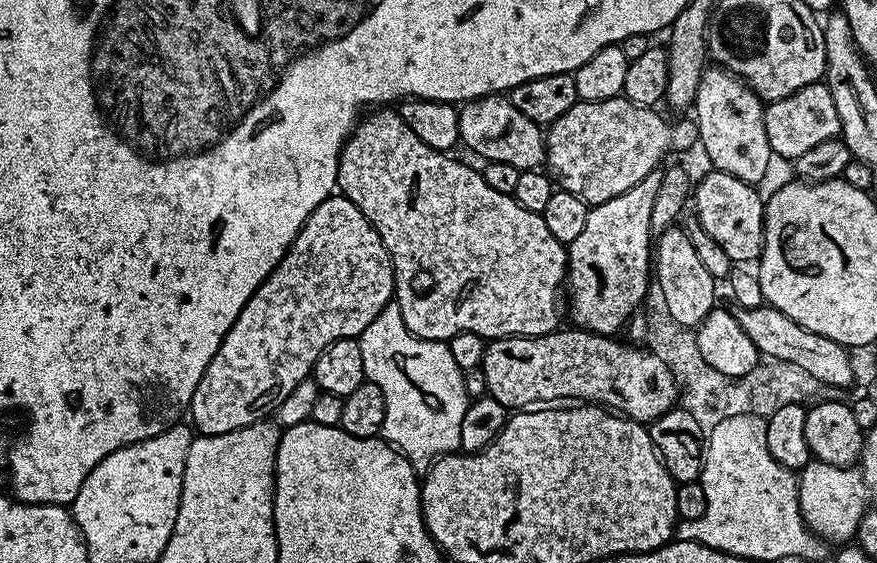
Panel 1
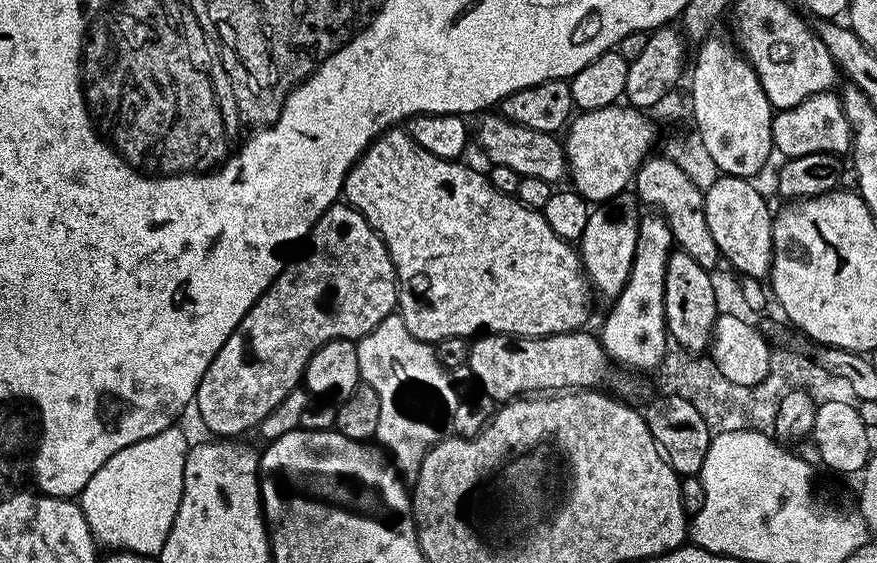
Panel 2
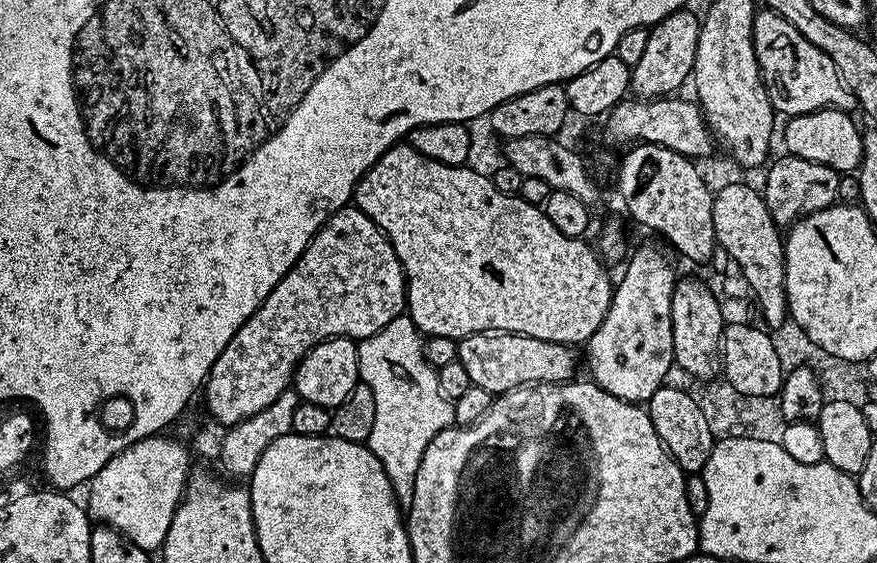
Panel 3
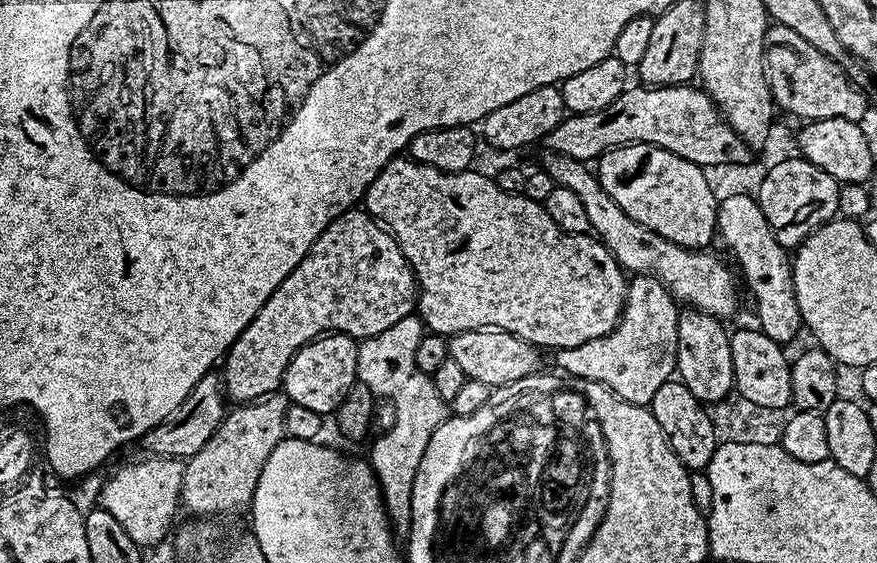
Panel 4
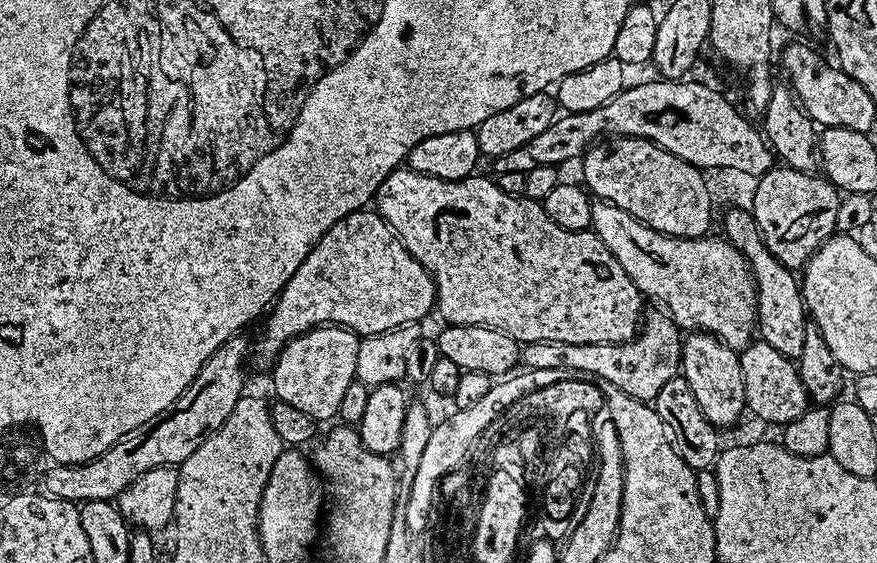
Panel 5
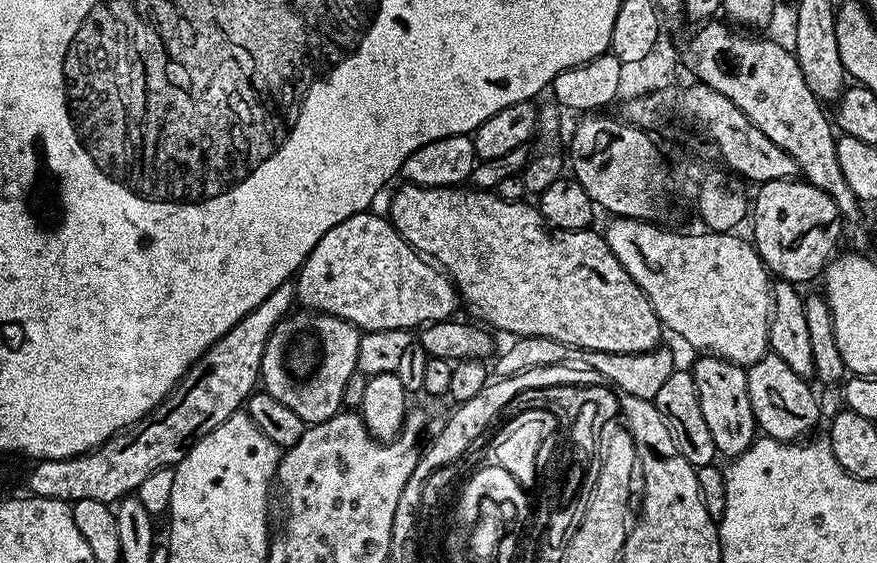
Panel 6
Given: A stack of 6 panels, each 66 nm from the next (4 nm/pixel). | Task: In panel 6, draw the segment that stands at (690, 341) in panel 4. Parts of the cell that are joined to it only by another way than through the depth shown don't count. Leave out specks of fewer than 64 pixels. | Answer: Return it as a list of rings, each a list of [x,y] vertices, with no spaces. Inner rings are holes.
[[[700,354],[697,357],[696,365],[691,365],[690,371],[698,390],[702,418],[706,418],[706,426],[710,426],[710,438],[714,438],[714,446],[721,457],[738,457],[758,436],[758,425],[750,406],[748,373],[741,365],[732,364],[721,356]]]

